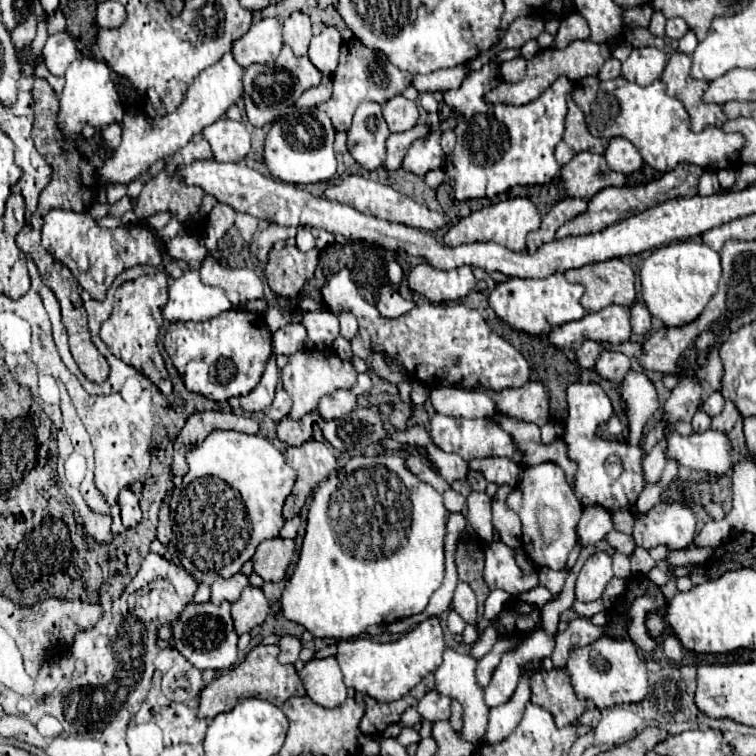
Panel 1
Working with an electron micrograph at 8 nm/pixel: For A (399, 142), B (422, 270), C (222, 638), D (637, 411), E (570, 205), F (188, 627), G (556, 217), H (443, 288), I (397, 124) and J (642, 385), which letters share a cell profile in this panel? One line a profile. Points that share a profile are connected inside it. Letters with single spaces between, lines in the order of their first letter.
A
B H
C F
D J
E G
I

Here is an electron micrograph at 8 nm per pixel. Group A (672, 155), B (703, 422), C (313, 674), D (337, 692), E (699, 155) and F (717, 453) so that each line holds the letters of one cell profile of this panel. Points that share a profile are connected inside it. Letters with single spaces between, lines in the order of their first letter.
A E
B
C D
F

